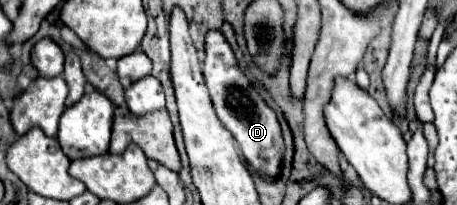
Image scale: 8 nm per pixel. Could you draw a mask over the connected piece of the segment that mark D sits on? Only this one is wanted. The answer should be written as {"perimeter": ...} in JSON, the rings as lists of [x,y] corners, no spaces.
{"perimeter":[[[210,31],[206,35],[206,57],[204,57],[204,79],[210,89],[212,105],[216,109],[222,125],[234,135],[244,159],[250,163],[250,169],[262,177],[278,177],[282,159],[284,159],[284,139],[280,131],[280,123],[276,119],[274,109],[268,107],[262,97],[252,91],[250,81],[240,71],[234,51],[226,43],[220,31]]]}

